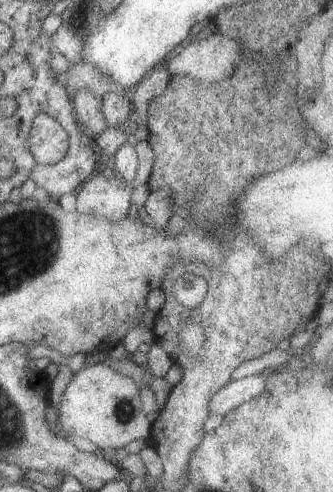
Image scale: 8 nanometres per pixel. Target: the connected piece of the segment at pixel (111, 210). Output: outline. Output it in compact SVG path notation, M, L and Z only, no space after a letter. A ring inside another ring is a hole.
M96 171L75 192L76 211L105 217L115 223L127 215L131 190L137 185L135 180L106 178Z

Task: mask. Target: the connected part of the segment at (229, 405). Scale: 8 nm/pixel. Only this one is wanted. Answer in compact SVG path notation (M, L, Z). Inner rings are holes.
M265 373L229 380L224 387L211 395L208 404L210 414L223 416L228 410L247 402L255 394L259 394L265 386L264 377Z

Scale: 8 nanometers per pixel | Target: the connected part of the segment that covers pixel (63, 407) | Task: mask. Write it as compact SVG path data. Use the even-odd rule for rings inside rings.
M103 361L88 368L81 368L72 375L69 384L62 393L60 406L57 410L57 429L62 430L63 437L78 437L88 440L91 445L95 446L95 451L99 454L104 448L122 452L123 446L131 440L139 440L139 438L147 440L150 436L151 425L145 419L145 413L141 408L139 385L130 377L112 370Z

